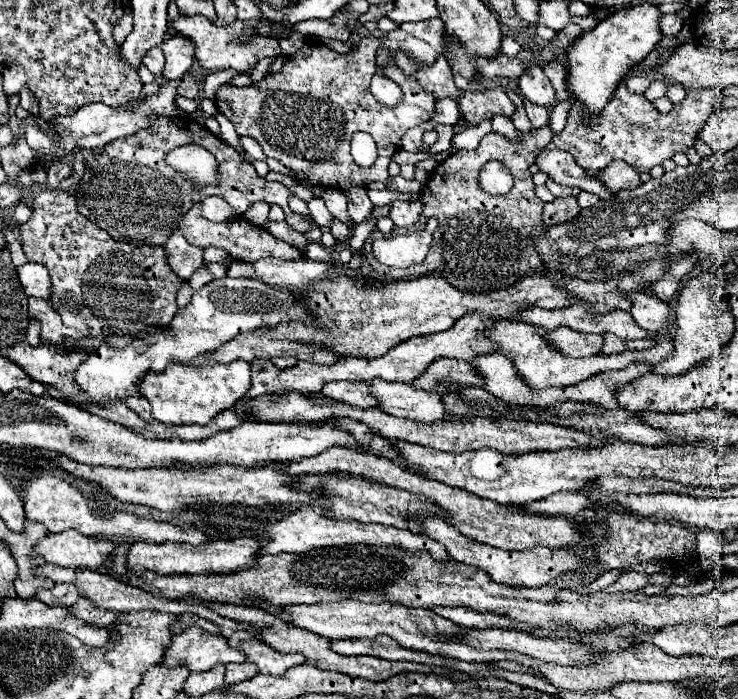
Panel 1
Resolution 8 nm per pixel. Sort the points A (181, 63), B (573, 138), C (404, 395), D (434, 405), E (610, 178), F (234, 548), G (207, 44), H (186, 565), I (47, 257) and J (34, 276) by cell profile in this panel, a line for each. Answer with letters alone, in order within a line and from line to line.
A
B
C D
E
F H
G
I
J

